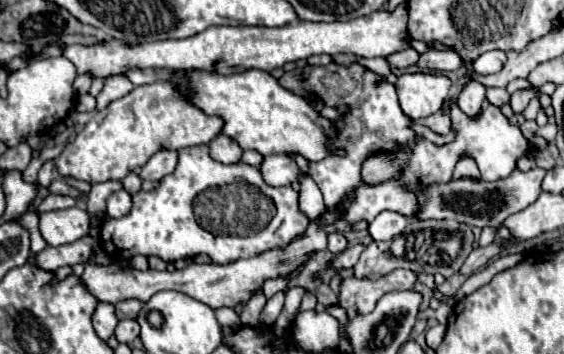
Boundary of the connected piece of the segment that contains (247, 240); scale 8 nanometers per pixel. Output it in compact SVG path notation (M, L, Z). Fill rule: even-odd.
M199 144L193 148L179 150L179 162L175 172L167 174L157 190L137 192L133 196L133 210L125 218L119 220L109 218L107 222L103 220L101 246L103 250L107 250L107 254L113 260L121 258L131 260L133 256L143 254L143 256L159 256L165 262L175 262L179 258L209 254L215 264L231 264L241 258L259 256L267 250L283 250L289 242L299 238L307 230L307 226L309 220L305 214L301 214L297 206L297 190L293 186L283 186L283 188L267 186L259 174L259 168L241 162L237 164L215 162L213 158L209 158L207 144ZM251 218L255 218L257 220L255 226L261 226L263 230L249 234Z

